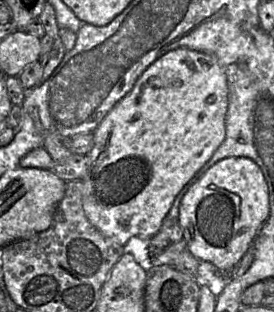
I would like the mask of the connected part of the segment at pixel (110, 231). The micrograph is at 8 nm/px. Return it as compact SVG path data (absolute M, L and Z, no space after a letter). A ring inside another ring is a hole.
M177 48L153 62L138 78L132 90L109 111L93 132L93 147L87 154L87 170L84 176L78 179L83 183L82 204L90 223L101 233L116 240L121 245L125 245L131 237L152 238L160 230L178 193L213 156L225 139L228 93L225 72L211 54L188 48Z

